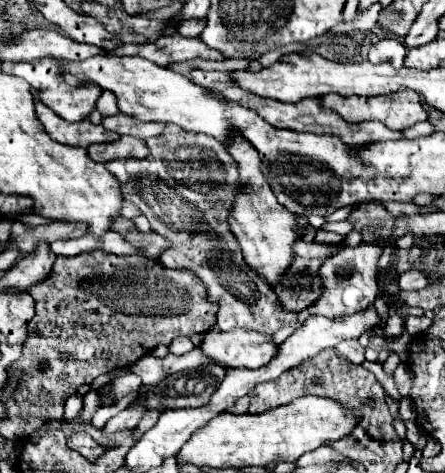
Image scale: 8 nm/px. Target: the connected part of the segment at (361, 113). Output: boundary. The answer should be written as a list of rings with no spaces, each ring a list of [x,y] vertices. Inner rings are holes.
[[[399,91],[395,95],[381,95],[381,97],[371,97],[371,99],[363,99],[363,97],[341,99],[341,95],[323,95],[321,97],[321,107],[339,113],[347,123],[379,121],[379,123],[387,125],[389,129],[395,129],[395,131],[413,127],[415,123],[427,119],[427,111],[423,109],[423,103],[421,103],[419,95],[415,95],[415,91]]]

